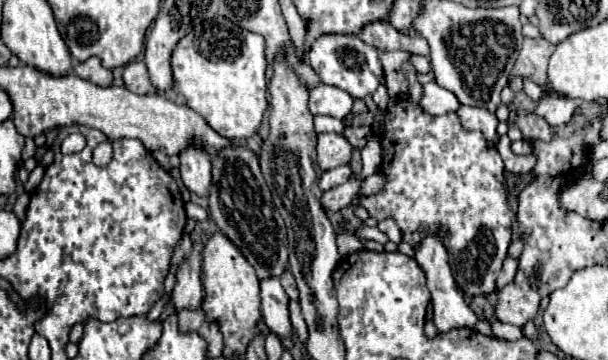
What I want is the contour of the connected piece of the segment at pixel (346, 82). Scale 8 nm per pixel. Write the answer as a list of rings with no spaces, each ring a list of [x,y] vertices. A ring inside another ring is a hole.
[[[328,34],[324,38],[318,38],[312,44],[308,58],[310,58],[310,66],[316,70],[316,74],[322,78],[324,84],[338,86],[338,88],[346,90],[352,98],[358,98],[358,100],[364,100],[368,94],[374,94],[384,78],[384,70],[382,70],[378,52],[372,50],[372,46],[360,42],[358,36]]]

